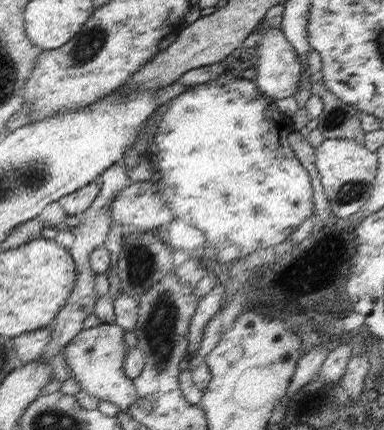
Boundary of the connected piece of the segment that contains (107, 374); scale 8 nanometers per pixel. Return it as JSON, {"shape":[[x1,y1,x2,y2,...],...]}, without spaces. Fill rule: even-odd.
{"shape":[[105,322,93,328,85,328,65,351,68,367,72,369,72,377,78,379,80,387,100,397,102,403,110,401,120,406,122,411,131,409,140,399,136,380,127,374,130,347,126,344,124,334,124,326]]}

